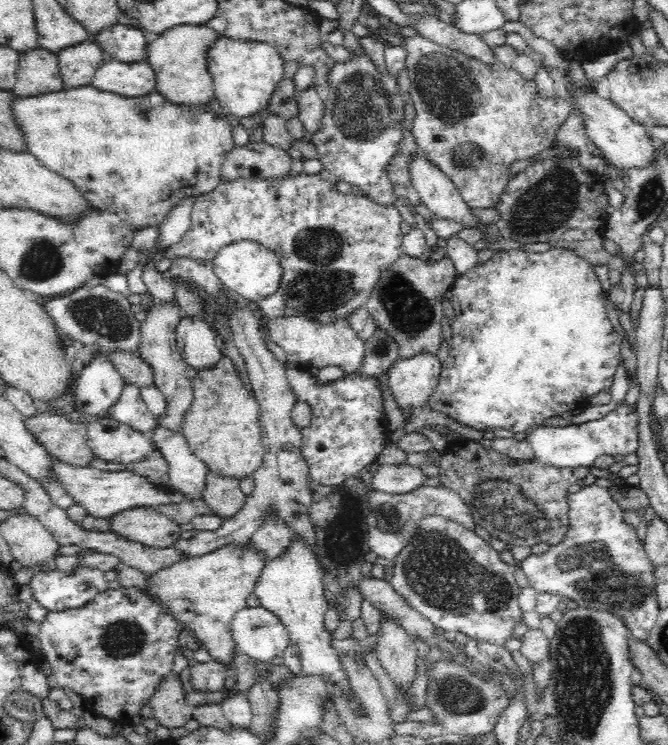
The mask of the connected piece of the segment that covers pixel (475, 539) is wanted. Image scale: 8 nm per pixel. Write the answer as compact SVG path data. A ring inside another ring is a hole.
M433 513L432 516L424 516L417 522L418 532L395 559L394 575L389 584L409 607L438 628L443 628L447 634L463 632L476 638L476 641L502 646L514 635L516 625L523 624L523 611L519 606L521 589L514 577L519 565L504 563L500 559L500 552L496 552L477 536L474 530L450 517Z

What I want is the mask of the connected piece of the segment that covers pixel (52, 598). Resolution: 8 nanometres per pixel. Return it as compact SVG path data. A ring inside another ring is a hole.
M78 566L74 574L56 569L40 571L30 580L32 598L49 612L81 608L108 589L109 582L102 570Z

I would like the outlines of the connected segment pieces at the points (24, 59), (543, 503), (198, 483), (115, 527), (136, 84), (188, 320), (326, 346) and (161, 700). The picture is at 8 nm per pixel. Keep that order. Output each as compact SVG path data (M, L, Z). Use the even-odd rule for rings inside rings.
M44 48L22 53L18 60L17 82L13 93L20 97L44 95L65 90L59 74L56 53Z
M458 438L450 442L442 452L433 448L428 450L432 464L440 467L438 476L443 487L454 491L471 510L472 521L487 530L494 538L504 542L516 542L517 546L533 547L539 543L546 543L550 546L559 544L569 528L568 516L568 488L577 484L579 480L570 468L556 468L540 460L521 461L514 460L497 450L494 447L484 448L478 441Z
M158 426L148 434L169 464L169 486L172 490L188 500L202 499L210 470L203 460L194 455L182 431L165 430Z
M138 506L119 512L108 518L110 521L112 533L133 543L147 545L153 548L172 547L174 542L181 536L181 525L176 521L164 516L164 513L158 512L155 507Z
M107 58L92 80L96 89L128 99L151 95L156 84L156 74L145 59L139 63L124 64Z
M184 316L178 323L177 350L184 362L195 369L212 368L223 356L212 326L200 317Z
M285 316L264 321L268 342L274 343L286 351L287 362L300 368L340 367L350 375L362 366L366 343L360 340L349 319L328 322L314 320L305 316Z
M171 673L149 698L154 718L166 728L180 728L193 718L193 705L186 702L186 691L180 677Z

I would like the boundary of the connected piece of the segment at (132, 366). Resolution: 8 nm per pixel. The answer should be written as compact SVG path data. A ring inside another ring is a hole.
M114 350L107 352L108 359L116 367L118 373L122 375L125 383L136 385L140 388L153 384L152 367L140 358L138 352L124 352Z

